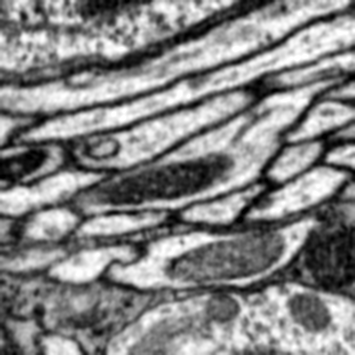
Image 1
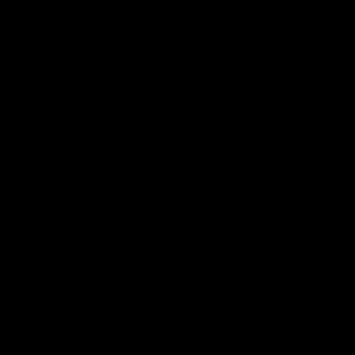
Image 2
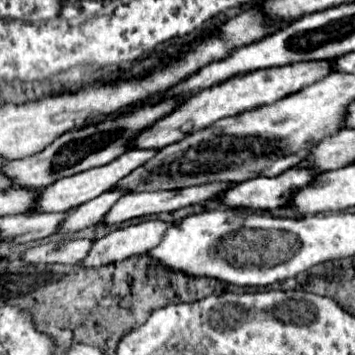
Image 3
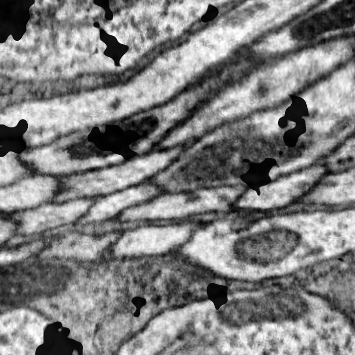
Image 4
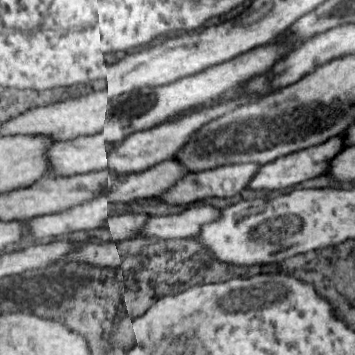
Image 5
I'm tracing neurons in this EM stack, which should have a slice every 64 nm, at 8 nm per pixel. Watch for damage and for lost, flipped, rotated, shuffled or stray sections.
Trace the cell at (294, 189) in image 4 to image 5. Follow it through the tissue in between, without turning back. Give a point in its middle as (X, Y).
(293, 169)

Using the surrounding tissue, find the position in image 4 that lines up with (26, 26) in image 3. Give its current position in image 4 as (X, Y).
(40, 29)

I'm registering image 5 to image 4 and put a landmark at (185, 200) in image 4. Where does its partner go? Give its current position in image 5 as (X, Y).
(189, 188)

